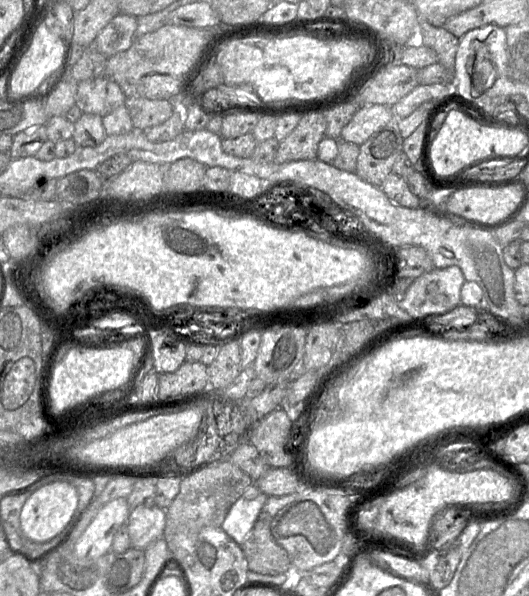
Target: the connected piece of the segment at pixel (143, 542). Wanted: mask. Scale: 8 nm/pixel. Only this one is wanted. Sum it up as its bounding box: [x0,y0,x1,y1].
[126,505,166,549]

